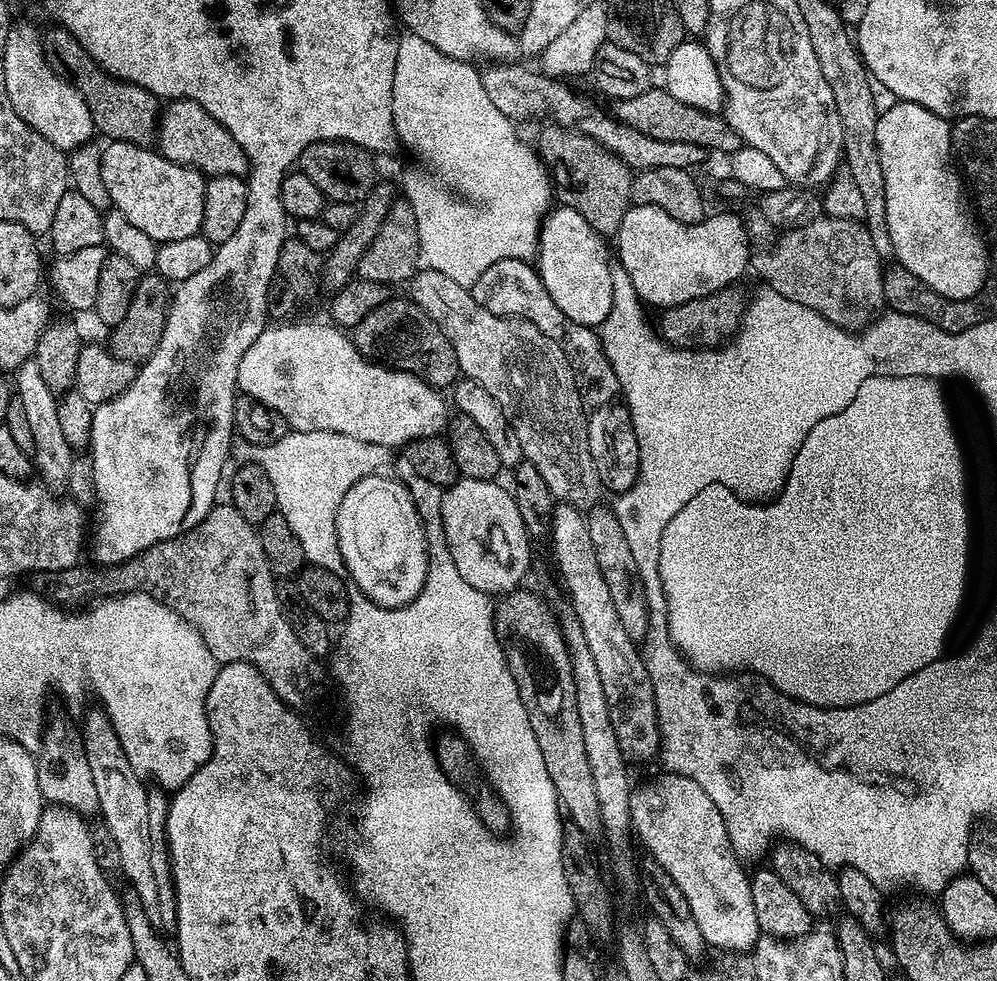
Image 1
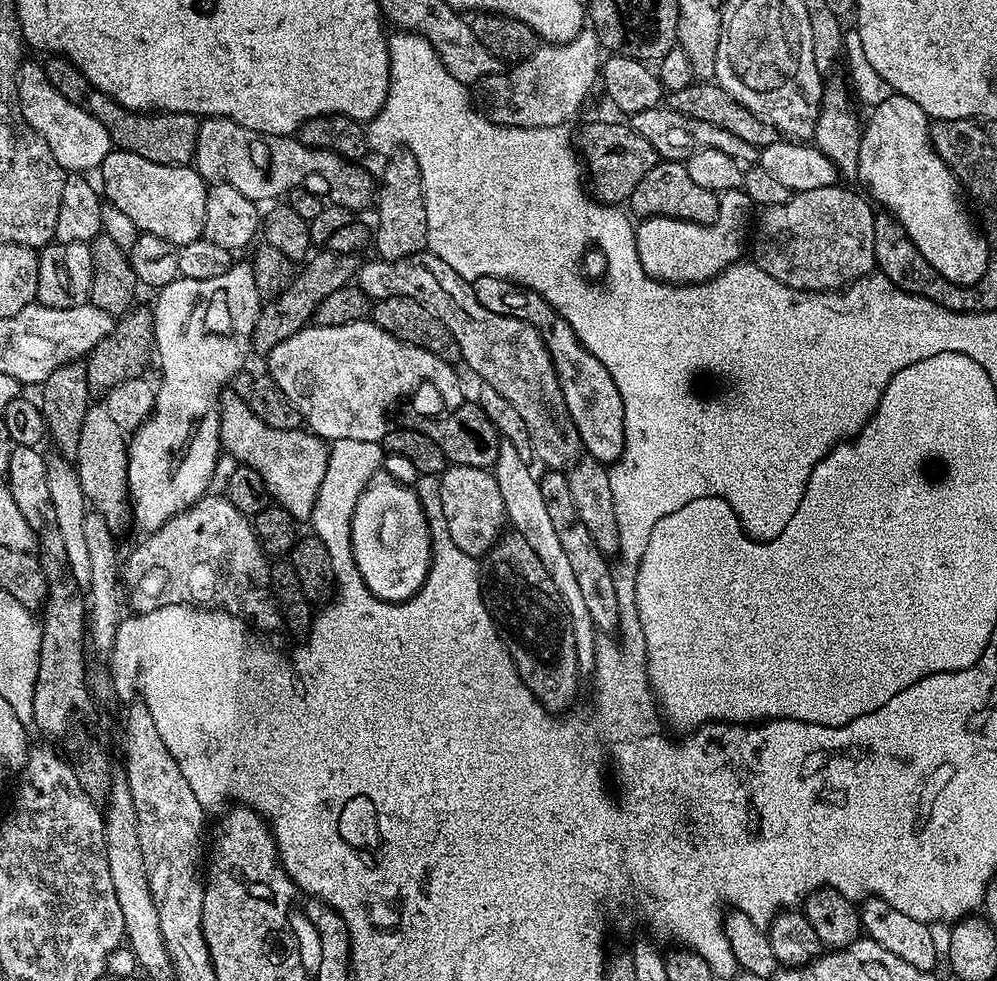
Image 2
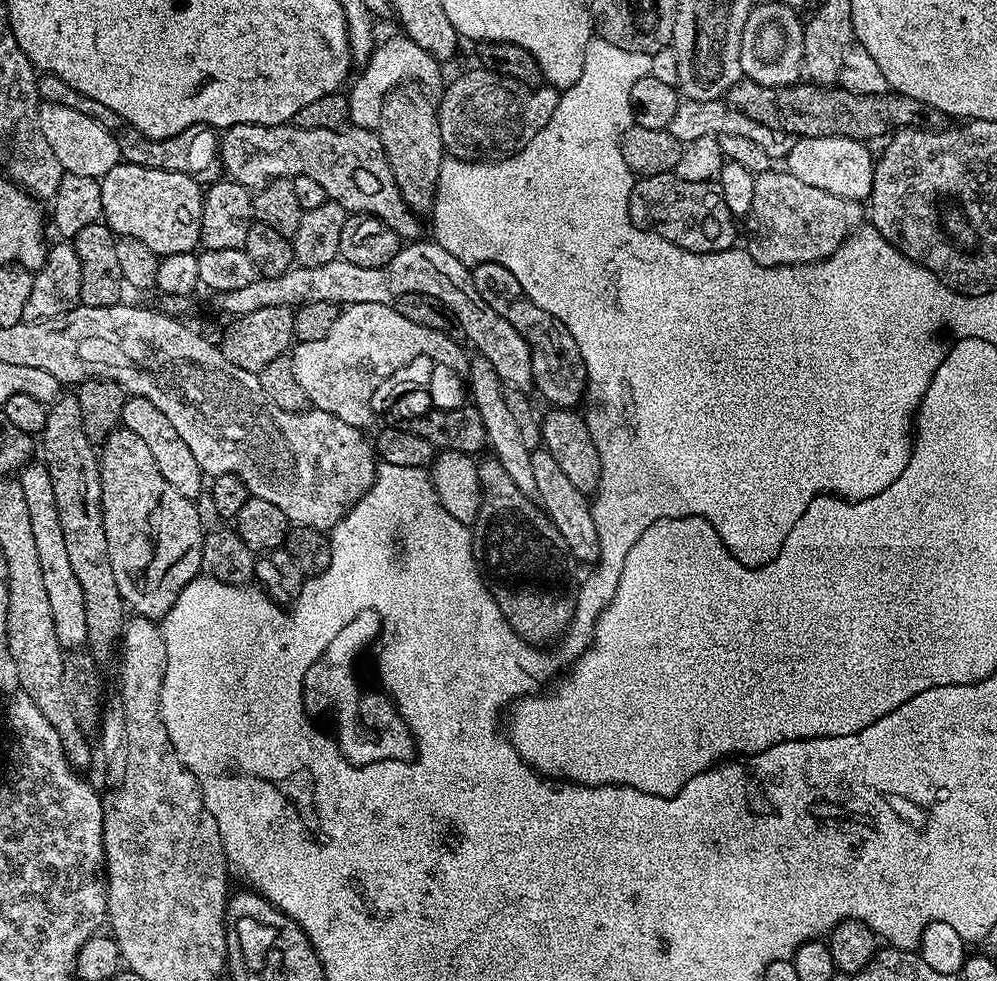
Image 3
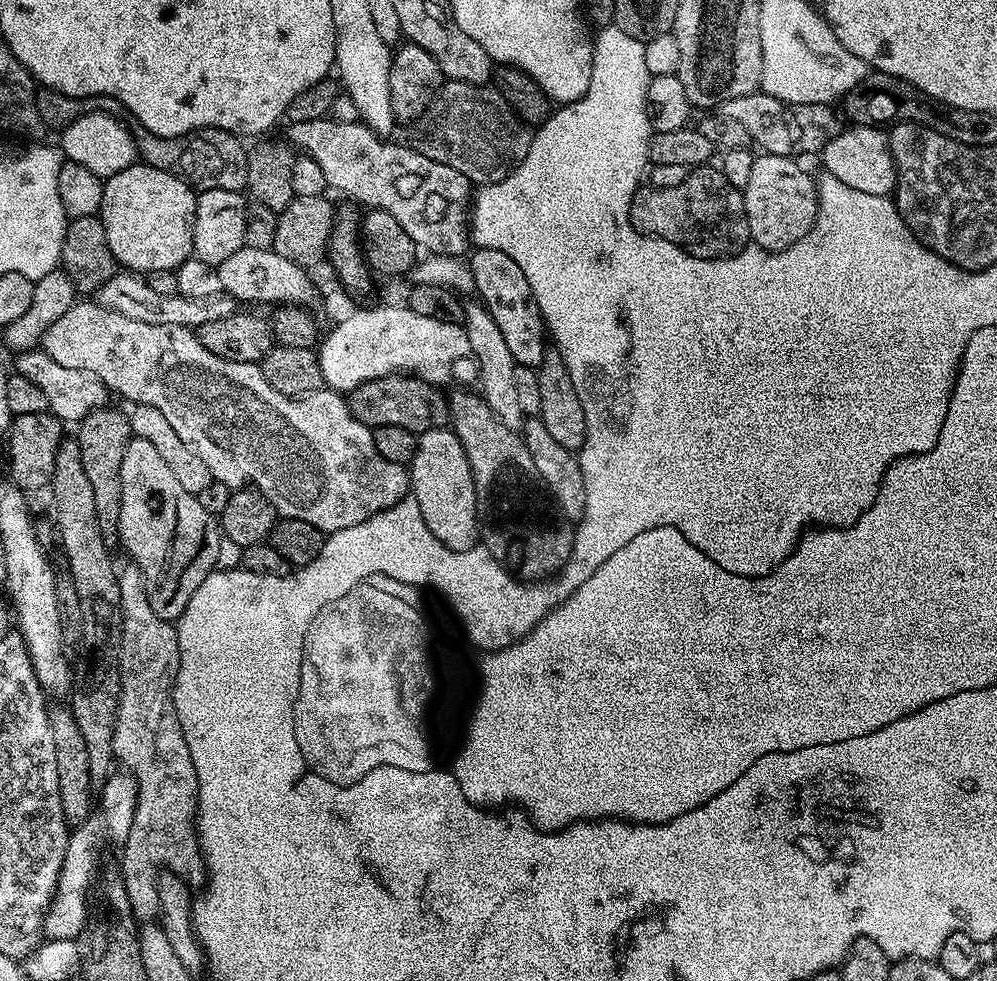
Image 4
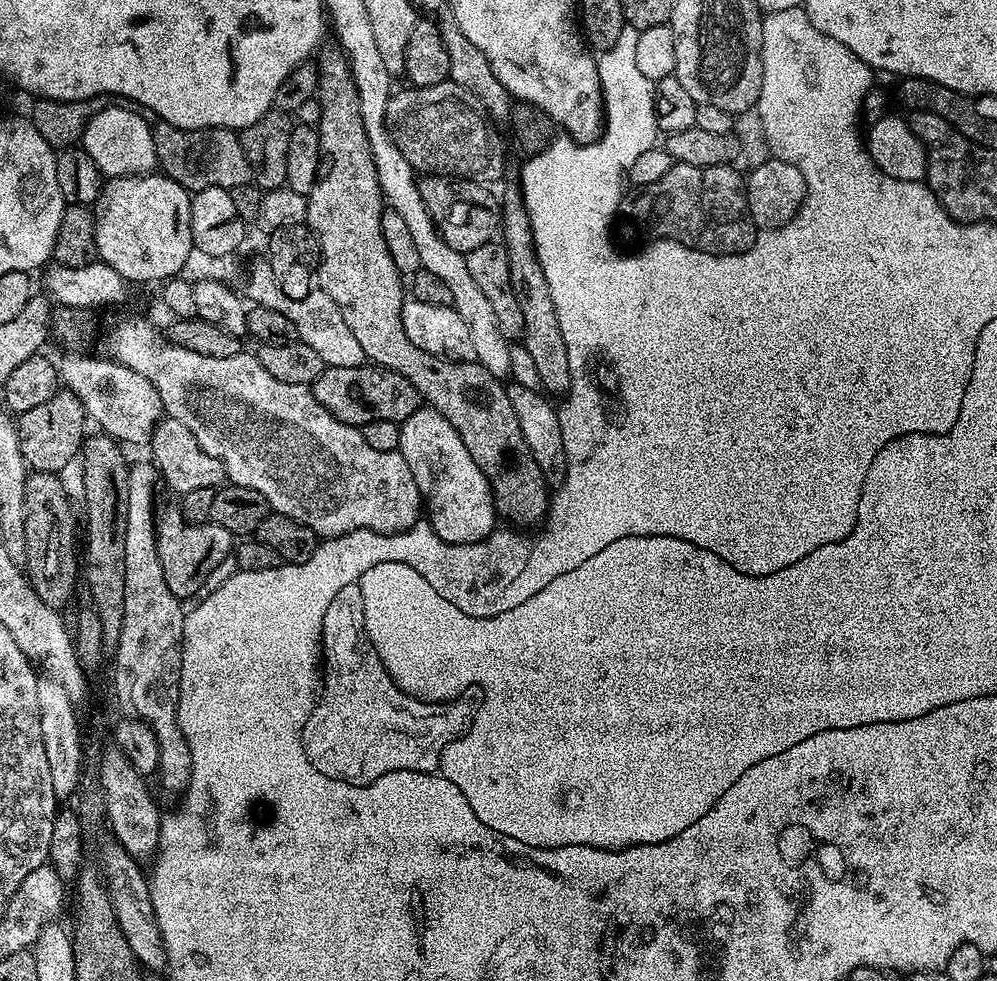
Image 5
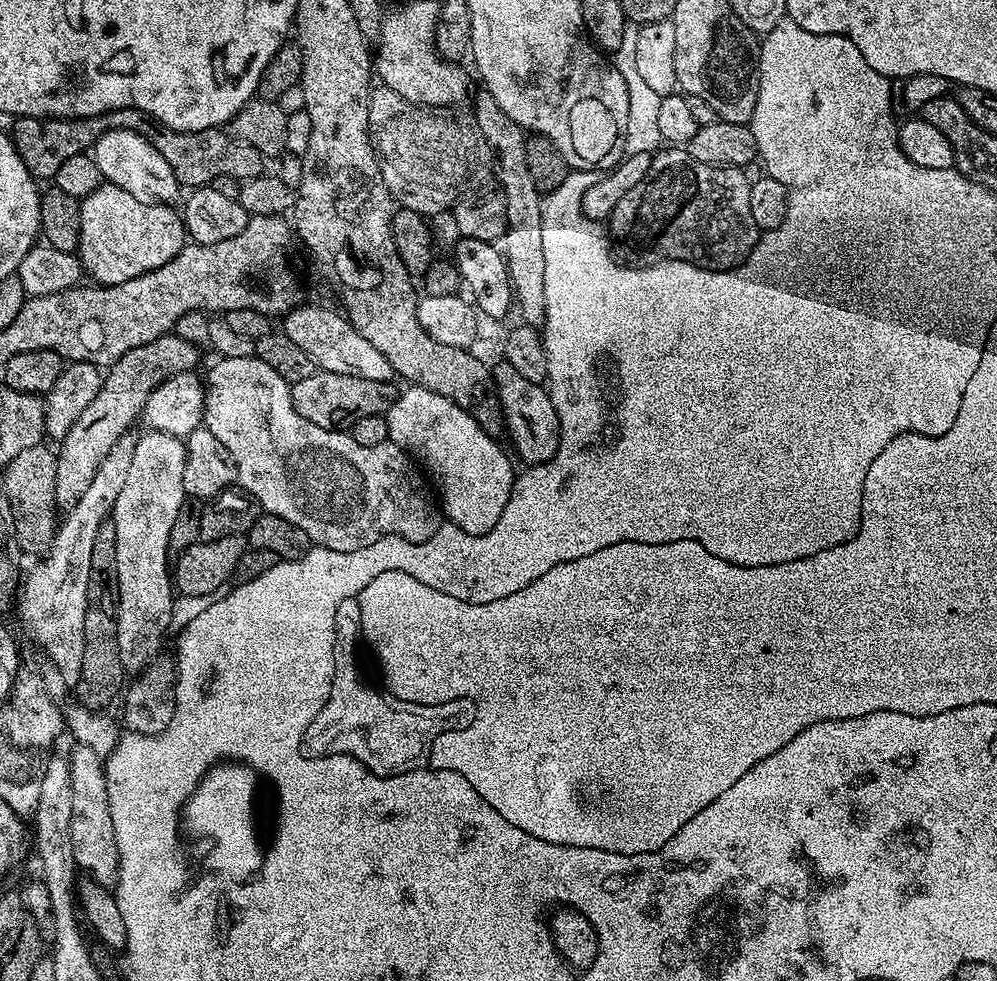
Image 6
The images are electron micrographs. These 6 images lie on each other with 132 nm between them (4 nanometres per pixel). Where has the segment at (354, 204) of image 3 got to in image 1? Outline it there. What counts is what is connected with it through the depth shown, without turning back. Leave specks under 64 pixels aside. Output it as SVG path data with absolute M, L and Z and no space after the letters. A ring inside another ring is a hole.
M169 100L163 105L154 137L158 151L170 162L194 168L205 177L248 175L248 155L238 146L232 135L193 100Z

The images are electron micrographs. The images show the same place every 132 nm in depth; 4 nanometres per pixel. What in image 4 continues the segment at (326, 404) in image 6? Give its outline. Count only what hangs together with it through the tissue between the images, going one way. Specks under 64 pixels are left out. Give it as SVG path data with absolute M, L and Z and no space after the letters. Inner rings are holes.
M393 374L377 380L367 380L359 384L353 392L347 393L348 409L358 422L367 428L378 426L402 426L417 434L428 432L431 428L440 428L449 423L448 396L435 388L435 383L416 374Z

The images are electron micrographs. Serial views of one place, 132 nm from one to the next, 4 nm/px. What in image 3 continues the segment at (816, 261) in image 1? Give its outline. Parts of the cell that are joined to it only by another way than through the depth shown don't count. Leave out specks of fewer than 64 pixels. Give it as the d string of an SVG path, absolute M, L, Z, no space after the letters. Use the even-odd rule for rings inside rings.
M786 170L776 171L761 172L753 182L753 202L746 217L746 251L752 255L754 262L767 268L813 264L816 260L834 255L845 238L861 227L863 220L860 219L866 216L861 201L826 194L826 190L818 190L818 186L810 186L794 178L794 174Z

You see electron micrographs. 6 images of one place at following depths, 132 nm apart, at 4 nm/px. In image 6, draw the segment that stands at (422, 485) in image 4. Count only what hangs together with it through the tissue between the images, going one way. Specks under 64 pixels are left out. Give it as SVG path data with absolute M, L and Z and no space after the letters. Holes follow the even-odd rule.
M408 386L397 395L394 406L390 406L390 410L386 414L388 417L388 438L391 443L396 444L399 448L403 448L409 456L412 457L413 461L427 475L430 477L432 475L432 480L436 483L436 488L440 491L440 496L438 495L438 504L442 509L443 515L446 517L447 523L458 526L466 534L471 536L481 536L486 534L490 530L494 530L494 526L498 526L498 518L502 518L502 510L506 506L506 502L510 502L510 494L512 493L512 482L514 479L514 471L512 472L512 460L513 457L507 456L504 453L504 448L499 443L499 439L489 436L486 430L482 430L482 426L478 426L478 422L474 422L474 418L466 410L462 410L462 406L458 406L454 402L450 402L450 398L446 398L442 394L434 394L434 390L426 390L425 388L418 388L415 386Z

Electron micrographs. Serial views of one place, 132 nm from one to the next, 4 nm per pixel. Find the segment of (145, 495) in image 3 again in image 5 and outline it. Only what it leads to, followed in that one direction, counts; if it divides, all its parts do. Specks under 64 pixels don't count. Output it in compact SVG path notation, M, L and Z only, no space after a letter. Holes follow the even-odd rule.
M179 507L159 509L156 518L156 550L158 552L158 562L162 568L162 578L166 580L166 586L170 588L170 594L181 598L192 596L208 580L208 575L223 562L231 557L234 552L234 537L230 530L214 523L207 524L187 524Z

